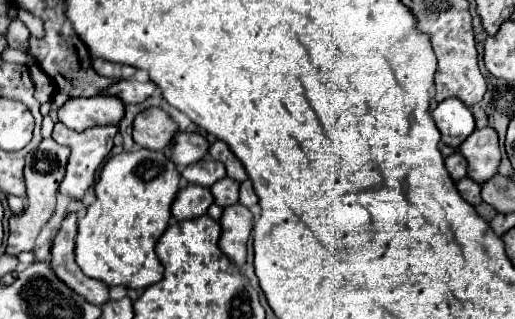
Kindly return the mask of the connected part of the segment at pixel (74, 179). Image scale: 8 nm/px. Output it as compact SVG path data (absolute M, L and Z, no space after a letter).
M57 122L55 128L53 128L53 134L51 138L57 142L57 144L65 144L71 148L71 154L69 154L69 162L67 162L67 174L59 186L59 192L63 196L69 196L71 200L83 200L83 194L87 192L87 188L93 184L93 176L95 176L95 170L101 166L101 162L105 160L105 156L111 152L113 148L113 138L117 134L117 126L95 126L95 128L89 128L85 132L75 132L75 130L69 130L65 124Z

